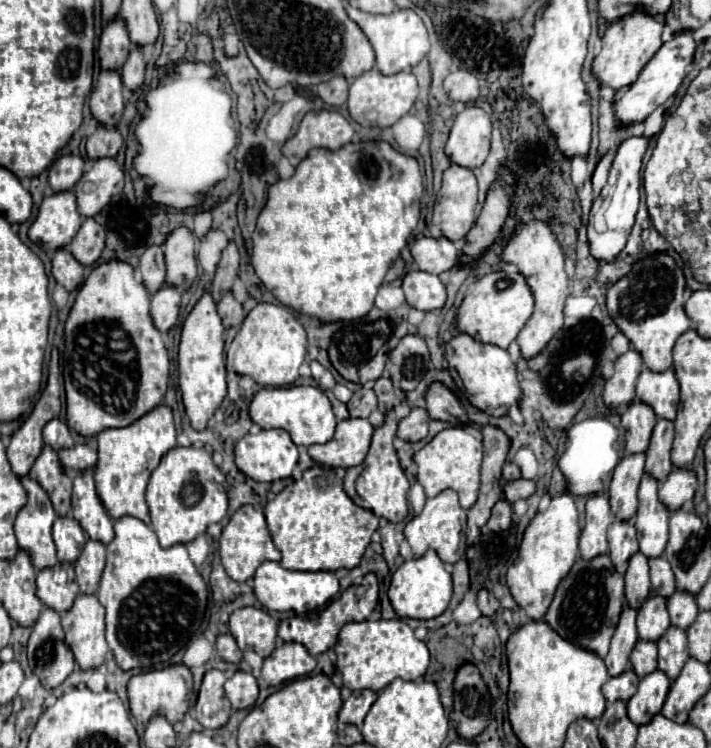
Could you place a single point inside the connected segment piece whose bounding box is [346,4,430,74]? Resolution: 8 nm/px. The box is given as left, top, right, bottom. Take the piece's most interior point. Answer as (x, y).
(400, 40)

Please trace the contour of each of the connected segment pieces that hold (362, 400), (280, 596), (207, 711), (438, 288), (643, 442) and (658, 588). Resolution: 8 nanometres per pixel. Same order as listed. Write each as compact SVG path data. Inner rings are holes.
M360 388L348 402L350 418L368 418L374 408L376 408L376 394L370 388Z
M264 562L254 574L254 594L258 602L268 610L294 610L304 614L308 610L316 610L330 602L338 594L338 578L334 572L302 572L302 570L286 570L278 562Z
M208 670L204 674L196 702L196 720L204 728L222 728L232 714L230 702L222 688L224 682L226 674L222 670Z
M408 272L402 282L402 290L406 294L406 302L422 312L440 310L446 302L444 284L436 274L428 272Z
M636 400L622 412L622 426L626 430L626 452L646 452L652 430L656 426L656 414L650 406Z
M652 558L650 562L650 584L652 584L652 594L670 598L676 592L676 582L672 578L672 568L668 566L666 558Z

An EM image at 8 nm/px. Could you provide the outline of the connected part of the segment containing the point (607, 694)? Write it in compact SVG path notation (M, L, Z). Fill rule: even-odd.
M628 670L616 678L610 678L604 686L602 686L602 694L608 702L628 702L632 698L632 694L636 694L636 686L638 686L638 676Z

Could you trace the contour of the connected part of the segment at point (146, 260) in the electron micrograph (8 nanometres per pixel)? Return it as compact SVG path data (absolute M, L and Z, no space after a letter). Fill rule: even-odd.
M150 246L142 258L140 258L140 266L138 266L140 274L142 274L142 282L148 290L148 294L158 292L164 286L164 274L166 274L166 266L164 266L164 254L160 246Z

